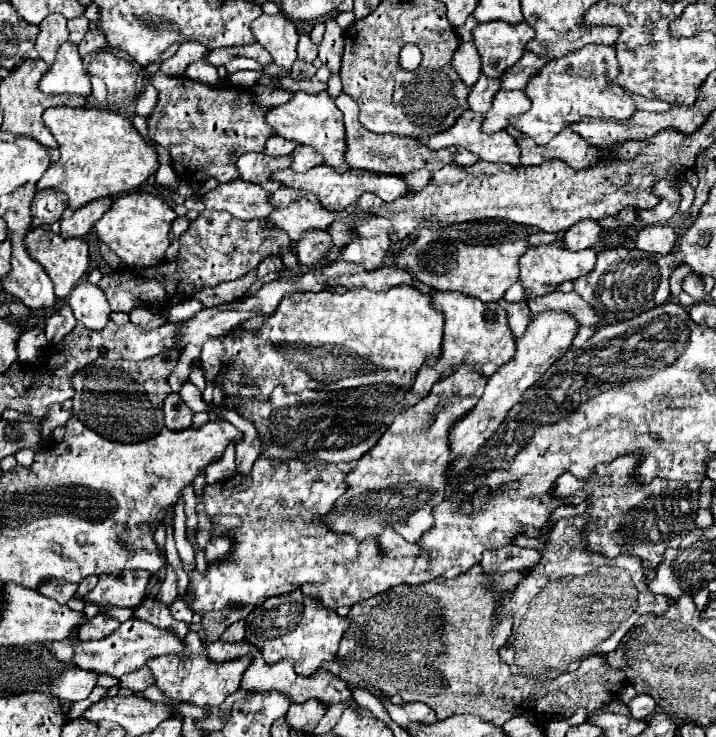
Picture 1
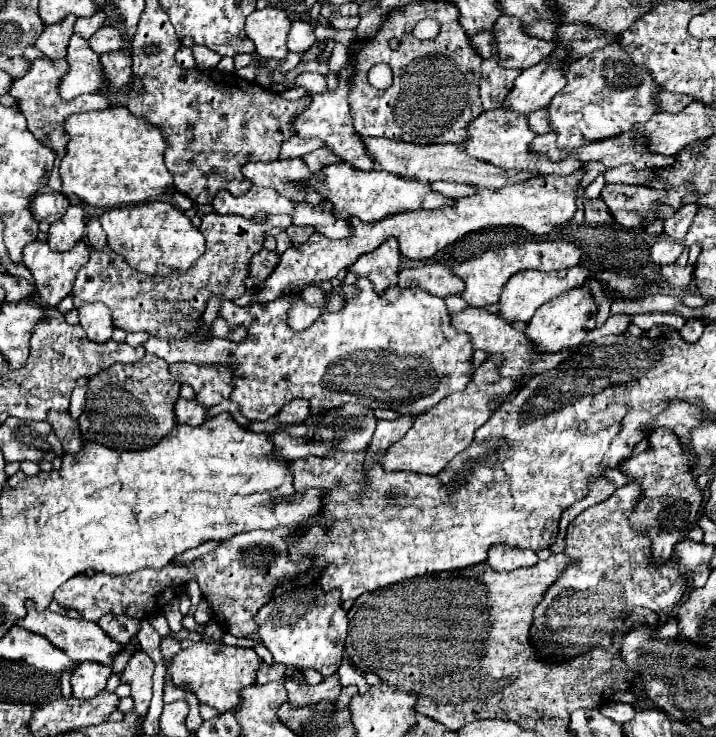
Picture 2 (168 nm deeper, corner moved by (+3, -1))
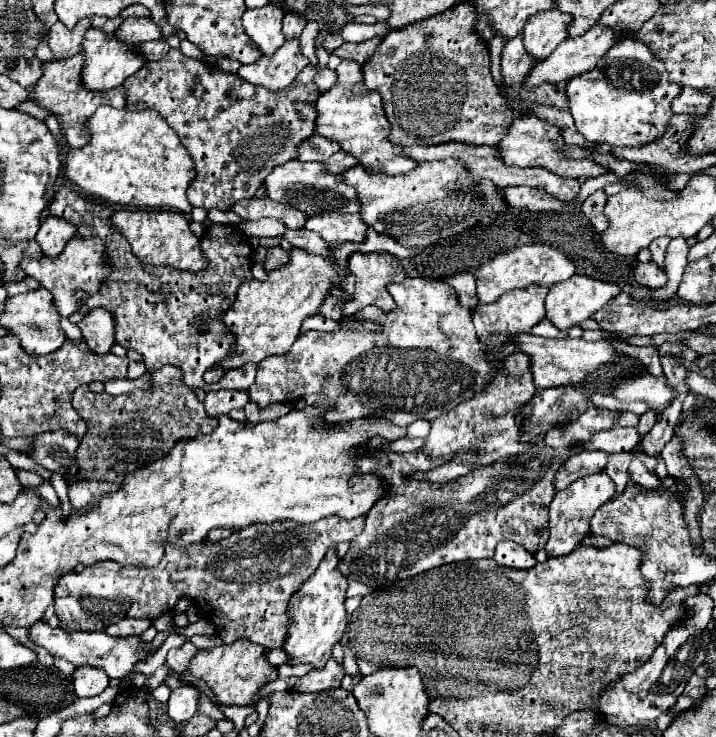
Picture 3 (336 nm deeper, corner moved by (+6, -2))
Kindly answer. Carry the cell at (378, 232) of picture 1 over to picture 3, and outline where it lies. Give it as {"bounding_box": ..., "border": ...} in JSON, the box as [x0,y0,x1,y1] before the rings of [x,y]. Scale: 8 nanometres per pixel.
{"bounding_box":[343,254,405,316],"border":[[[351,254],[349,256],[349,270],[355,276],[355,294],[351,302],[343,308],[343,316],[351,316],[363,306],[373,304],[381,310],[393,310],[395,302],[387,292],[389,282],[403,282],[405,272],[397,258],[391,254]]]}

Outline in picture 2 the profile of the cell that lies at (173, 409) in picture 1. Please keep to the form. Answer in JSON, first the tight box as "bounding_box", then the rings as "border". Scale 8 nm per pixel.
{"bounding_box":[176,399,208,425],"border":[[[178,399],[176,403],[176,417],[178,423],[186,423],[186,425],[202,425],[206,421],[206,413],[208,407],[204,407],[198,399]]]}

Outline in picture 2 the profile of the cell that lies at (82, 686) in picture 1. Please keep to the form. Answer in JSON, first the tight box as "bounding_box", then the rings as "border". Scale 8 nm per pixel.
{"bounding_box":[72,663,112,699],"border":[[[80,663],[72,673],[72,693],[80,699],[92,699],[104,691],[112,669],[96,663]]]}

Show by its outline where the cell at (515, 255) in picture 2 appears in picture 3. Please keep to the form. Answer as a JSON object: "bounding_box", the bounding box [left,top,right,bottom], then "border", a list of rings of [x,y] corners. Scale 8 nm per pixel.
{"bounding_box":[475,244,575,304],"border":[[[527,244],[513,248],[507,254],[499,254],[485,264],[481,264],[475,272],[475,284],[477,284],[477,302],[479,304],[491,304],[495,302],[503,292],[513,288],[525,288],[529,284],[555,284],[561,280],[567,280],[575,274],[573,262],[561,254],[559,250],[545,246],[545,244]]]}

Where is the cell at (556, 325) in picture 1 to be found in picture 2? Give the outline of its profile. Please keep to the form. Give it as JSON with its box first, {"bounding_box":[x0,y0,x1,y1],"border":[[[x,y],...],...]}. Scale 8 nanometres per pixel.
{"bounding_box":[526,287,598,353],"border":[[[576,287],[576,289],[570,289],[570,291],[554,297],[552,301],[544,303],[536,311],[532,321],[528,323],[526,333],[528,333],[530,341],[536,345],[536,349],[546,351],[546,353],[556,353],[560,349],[578,347],[584,341],[586,333],[596,327],[596,311],[598,311],[598,305],[596,305],[594,297],[590,295],[590,291],[586,287]]]}

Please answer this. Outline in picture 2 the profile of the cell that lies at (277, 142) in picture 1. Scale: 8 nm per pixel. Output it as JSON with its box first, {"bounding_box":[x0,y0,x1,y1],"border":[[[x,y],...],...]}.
{"bounding_box":[280,135,324,159],"border":[[[294,135],[280,147],[280,159],[304,157],[320,147],[324,147],[324,141],[320,141],[320,139],[300,139],[298,135]]]}

